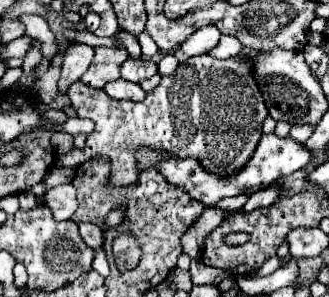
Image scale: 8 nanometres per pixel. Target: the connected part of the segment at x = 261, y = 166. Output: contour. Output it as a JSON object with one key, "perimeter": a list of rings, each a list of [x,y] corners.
{"perimeter":[[[262,135],[252,157],[248,159],[248,163],[232,175],[214,175],[208,173],[198,159],[186,157],[186,159],[178,159],[162,149],[156,147],[138,147],[136,149],[136,167],[140,171],[144,169],[158,169],[158,173],[164,175],[164,179],[170,185],[176,185],[180,189],[184,189],[186,193],[190,193],[190,197],[194,197],[196,201],[202,201],[206,207],[214,205],[216,201],[224,199],[224,197],[232,197],[232,195],[252,195],[256,191],[268,189],[272,183],[276,183],[278,179],[292,175],[298,169],[304,169],[308,163],[312,161],[312,153],[306,149],[304,143],[294,141],[292,137],[276,137],[276,135]]]}

